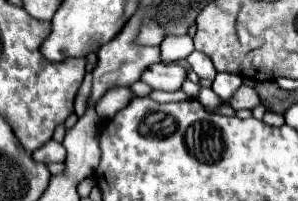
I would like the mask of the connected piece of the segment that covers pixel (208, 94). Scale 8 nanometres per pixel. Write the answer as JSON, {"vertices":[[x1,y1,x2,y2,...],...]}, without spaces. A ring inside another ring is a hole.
{"vertices":[[201,88,199,90,199,96,197,96,197,100,207,108,207,110,211,110,211,108,215,108,215,106,219,106,219,104,223,104,221,100,219,100,219,96,211,90,211,88]]}

